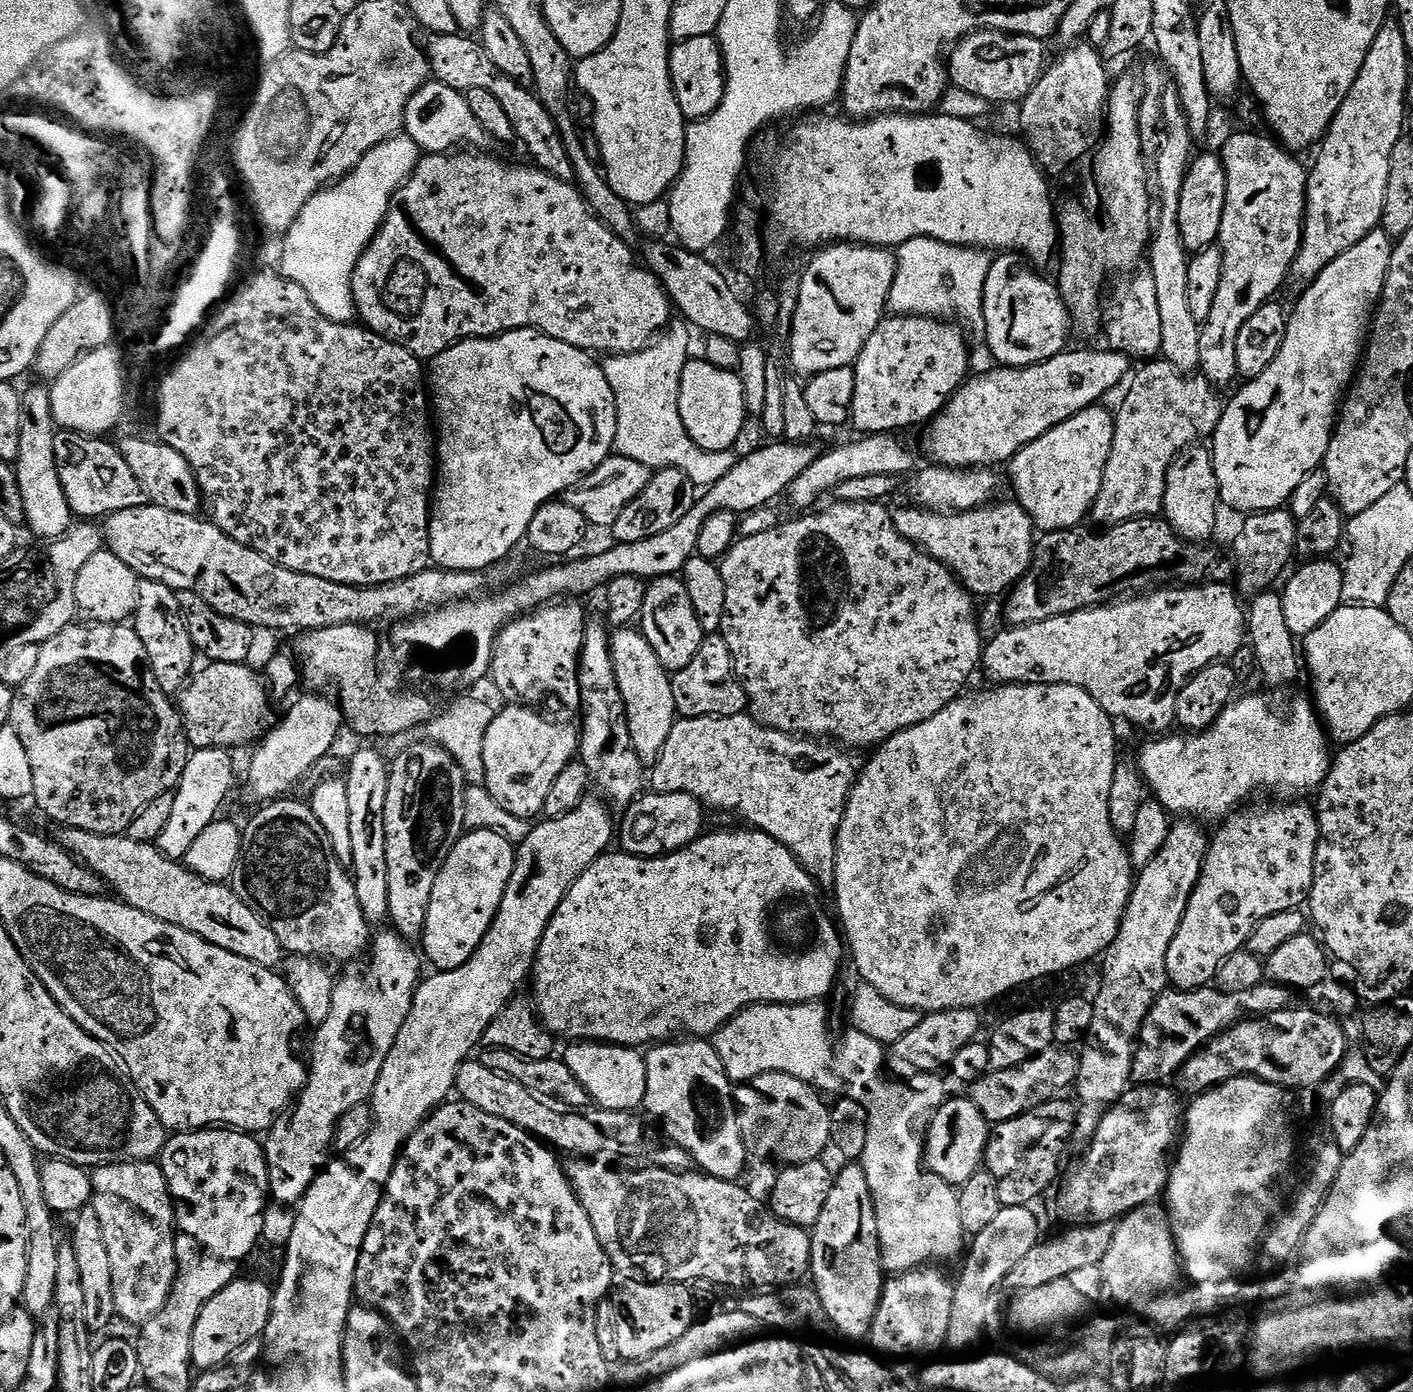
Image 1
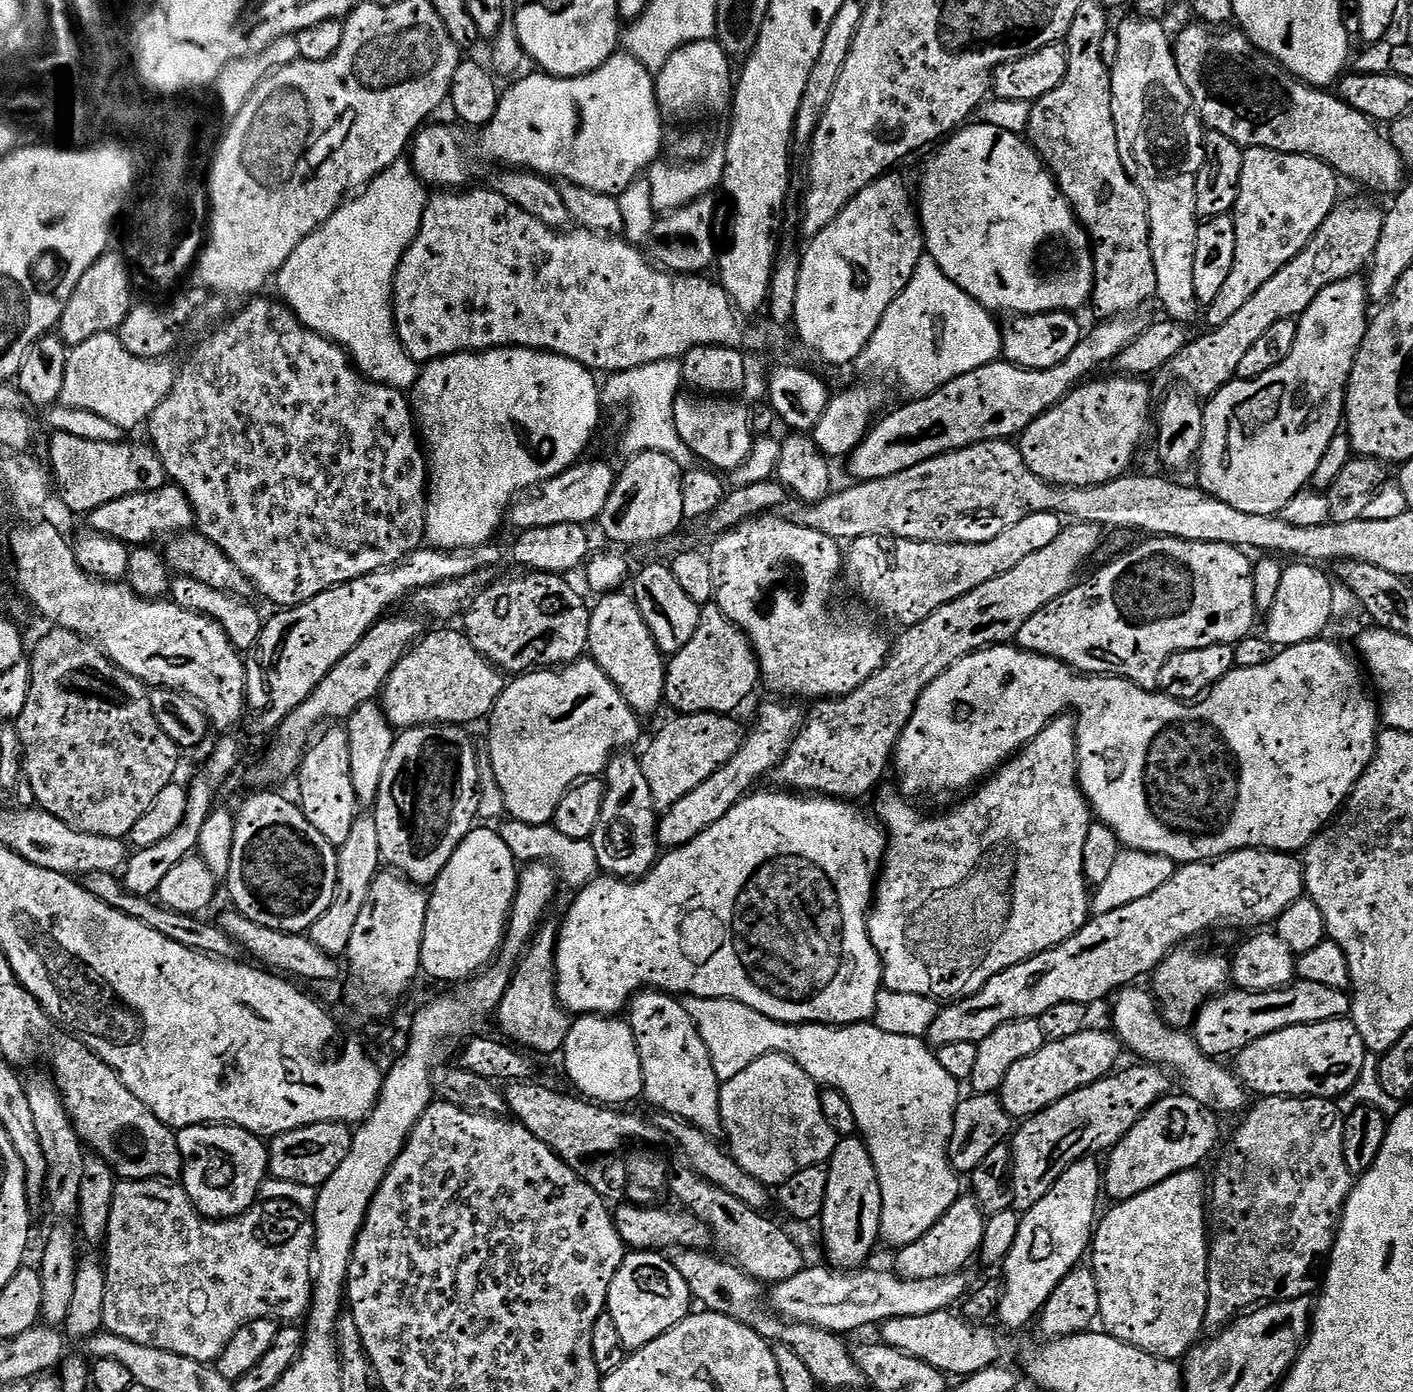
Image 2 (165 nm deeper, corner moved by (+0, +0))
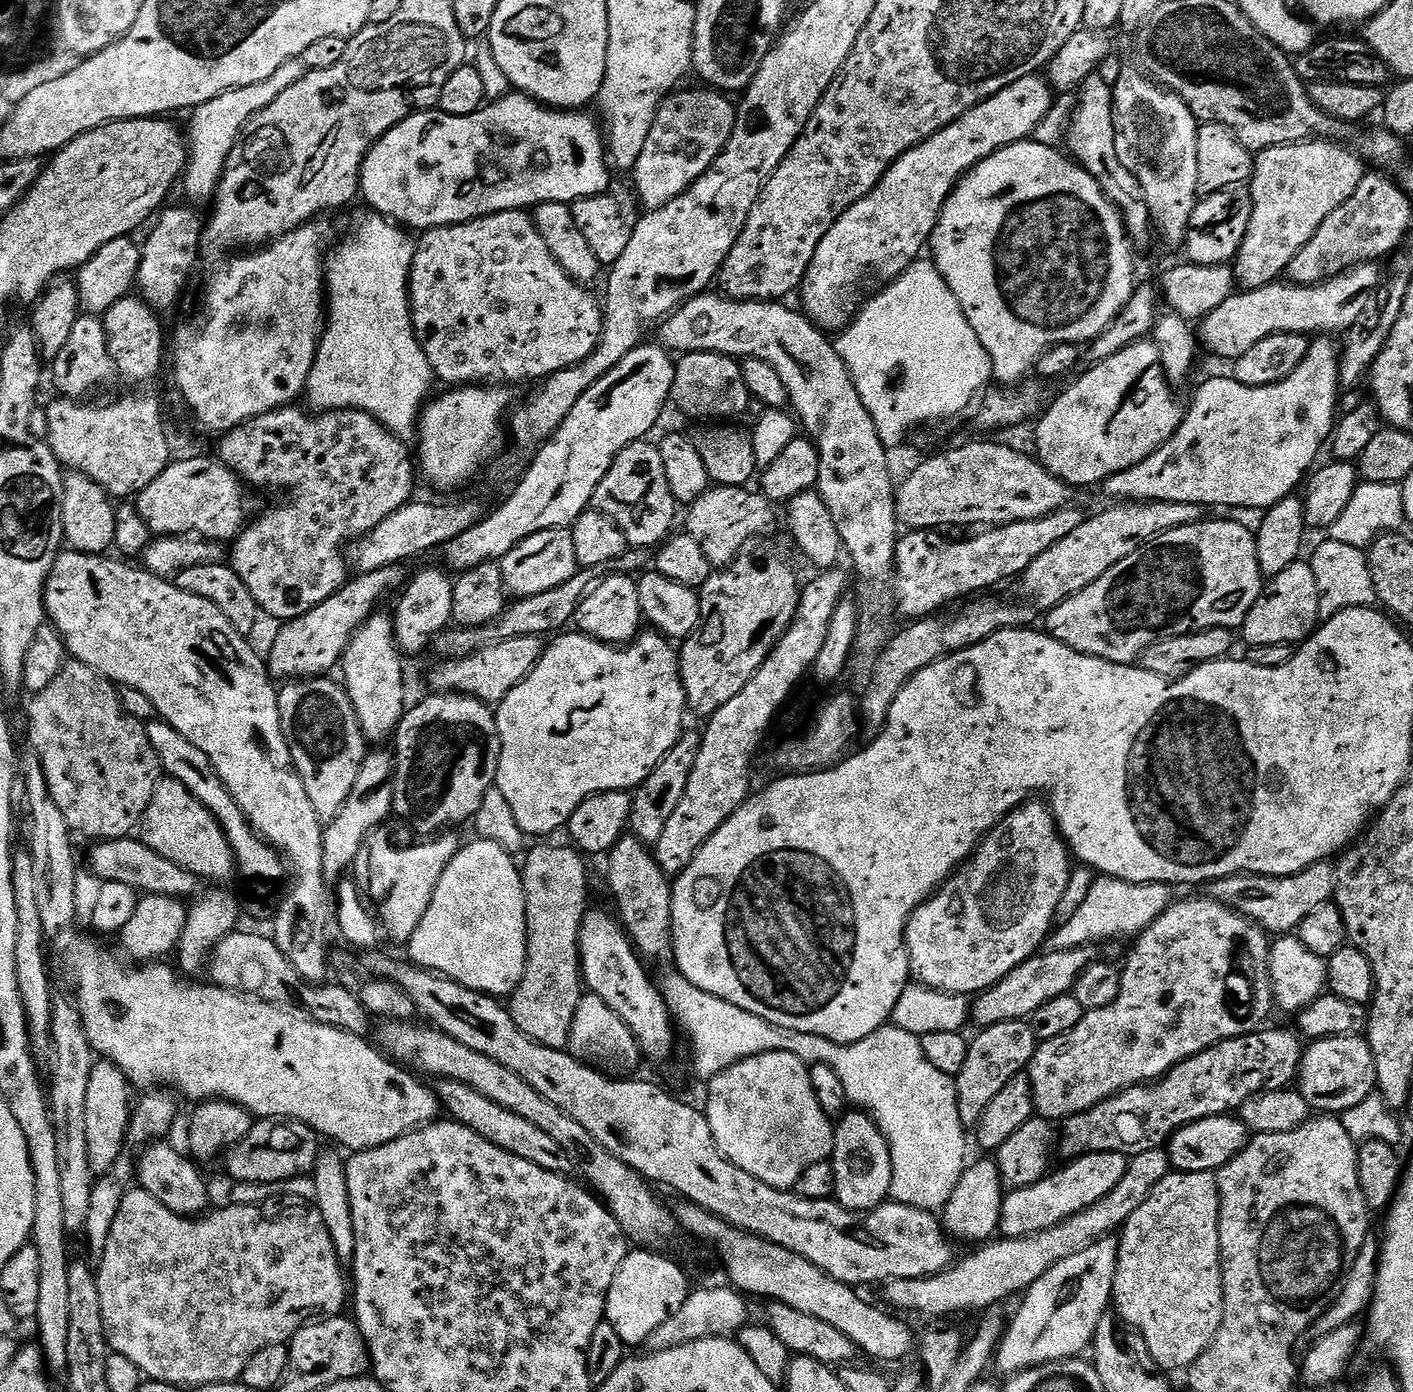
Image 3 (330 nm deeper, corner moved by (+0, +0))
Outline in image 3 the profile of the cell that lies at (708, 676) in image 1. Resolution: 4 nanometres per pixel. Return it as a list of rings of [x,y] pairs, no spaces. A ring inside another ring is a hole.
[[[749,546],[737,554],[728,565],[713,571],[712,577],[698,590],[700,597],[700,621],[695,632],[679,645],[680,677],[688,703],[687,711],[701,718],[713,716],[730,698],[734,698],[754,678],[756,671],[766,662],[774,646],[786,634],[796,617],[801,581],[796,581],[796,572],[776,552],[768,548]]]

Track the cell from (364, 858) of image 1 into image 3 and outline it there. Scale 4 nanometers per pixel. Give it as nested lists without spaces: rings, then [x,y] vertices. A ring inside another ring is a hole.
[[[373,614],[352,636],[344,652],[342,687],[356,711],[358,726],[365,741],[372,746],[384,746],[396,735],[396,727],[404,717],[404,664],[396,647],[396,630],[391,615]]]

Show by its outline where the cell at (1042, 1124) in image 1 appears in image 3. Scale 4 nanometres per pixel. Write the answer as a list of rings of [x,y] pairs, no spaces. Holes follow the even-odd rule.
[[[1265,1027],[1259,1032],[1247,1032],[1244,1036],[1230,1038],[1226,1042],[1218,1042],[1178,1062],[1178,1066],[1174,1066],[1159,1080],[1127,1088],[1098,1102],[1085,1112],[1069,1116],[1063,1121],[1061,1128],[1064,1129],[1061,1132],[1059,1129],[1058,1132],[1058,1148],[1060,1144],[1063,1159],[1072,1161],[1082,1155],[1095,1154],[1099,1151],[1117,1151],[1118,1154],[1131,1158],[1146,1150],[1164,1148],[1169,1137],[1190,1122],[1235,1113],[1247,1100],[1254,1098],[1260,1092],[1269,1091],[1273,1085],[1277,1088],[1289,1087],[1297,1079],[1305,1045],[1291,1027],[1290,1029],[1272,1027]]]

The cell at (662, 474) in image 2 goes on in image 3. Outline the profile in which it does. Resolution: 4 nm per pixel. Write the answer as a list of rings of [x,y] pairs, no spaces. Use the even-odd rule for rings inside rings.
[[[647,439],[634,442],[614,458],[614,466],[598,482],[598,490],[594,490],[591,507],[614,521],[631,547],[652,550],[663,544],[673,531],[678,505],[674,494],[670,494],[670,482],[666,482],[660,449],[655,443],[648,443]]]

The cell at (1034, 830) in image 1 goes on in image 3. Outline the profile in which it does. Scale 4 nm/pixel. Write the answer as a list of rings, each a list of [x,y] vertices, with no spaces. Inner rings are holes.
[[[1033,798],[1021,804],[1019,808],[1015,808],[1004,820],[999,820],[977,844],[975,852],[969,856],[968,861],[960,865],[953,872],[952,877],[926,903],[920,904],[912,911],[912,916],[908,919],[908,925],[904,930],[904,944],[908,948],[908,970],[915,983],[939,992],[951,992],[954,996],[971,997],[995,986],[1002,978],[1006,978],[1006,974],[1010,974],[1010,970],[1017,968],[1022,961],[1037,955],[1045,947],[1055,923],[1058,902],[1062,902],[1062,894],[1066,894],[1066,882],[1070,878],[1074,864],[1070,859],[1068,846],[1060,835],[1056,819],[1052,817],[1051,808],[1047,803],[1040,801],[1039,804],[1038,801],[1039,799]]]

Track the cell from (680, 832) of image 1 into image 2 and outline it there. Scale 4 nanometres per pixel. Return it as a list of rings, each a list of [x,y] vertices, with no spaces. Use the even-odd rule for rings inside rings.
[[[776,702],[780,704],[764,704],[760,708],[760,717],[752,728],[752,733],[743,737],[740,748],[730,758],[726,766],[722,766],[702,786],[698,786],[686,798],[674,802],[659,817],[656,826],[656,839],[665,849],[681,848],[686,842],[698,838],[702,830],[714,826],[718,818],[749,795],[757,787],[756,784],[764,775],[775,773],[776,767],[786,758],[794,738],[800,733],[800,728],[806,719],[805,709],[800,709],[796,702]]]

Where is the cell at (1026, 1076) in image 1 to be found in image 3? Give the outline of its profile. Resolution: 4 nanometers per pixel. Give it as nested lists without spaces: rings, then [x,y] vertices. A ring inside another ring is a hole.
[[[1207,894],[1196,896],[1193,900],[1177,899],[1150,927],[1145,928],[1135,937],[1134,943],[1136,945],[1128,952],[1128,961],[1122,964],[1120,968],[1120,989],[1114,1002],[1101,1008],[1085,1011],[1084,1017],[1078,1022],[1078,1026],[1074,1026],[1074,1030],[1070,1030],[1058,1038],[1045,1040],[1037,1047],[1034,1058],[1027,1066],[1026,1075],[1032,1087],[1032,1106],[1039,1119],[1049,1122],[1063,1122],[1069,1116],[1085,1112],[1098,1102],[1118,1094],[1122,1090],[1159,1080],[1174,1066],[1178,1066],[1178,1062],[1182,1062],[1218,1042],[1226,1042],[1230,1038],[1244,1036],[1247,1032],[1259,1032],[1269,1023],[1268,1015],[1274,1012],[1272,983],[1268,973],[1270,936],[1263,928],[1259,928],[1258,925],[1247,920],[1245,916],[1239,916],[1234,909],[1228,908],[1225,904],[1219,904],[1217,900],[1212,899]]]

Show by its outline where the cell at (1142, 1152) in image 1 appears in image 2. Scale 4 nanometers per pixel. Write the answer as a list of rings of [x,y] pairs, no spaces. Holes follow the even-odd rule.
[[[1169,1094],[1162,1097],[1154,1106],[1150,1106],[1150,1110],[1146,1110],[1146,1114],[1130,1130],[1130,1134],[1126,1134],[1122,1142],[1118,1142],[1115,1148],[1107,1153],[1108,1164],[1106,1160],[1106,1167],[1102,1172],[1102,1188],[1107,1195],[1109,1192],[1113,1196],[1111,1198],[1113,1201],[1129,1200],[1150,1190],[1150,1186],[1158,1186],[1158,1182],[1166,1182],[1166,1178],[1174,1174],[1199,1169],[1200,1163],[1215,1150],[1216,1143],[1220,1140],[1217,1113],[1210,1111],[1209,1108],[1203,1108],[1187,1094],[1179,1095]]]

